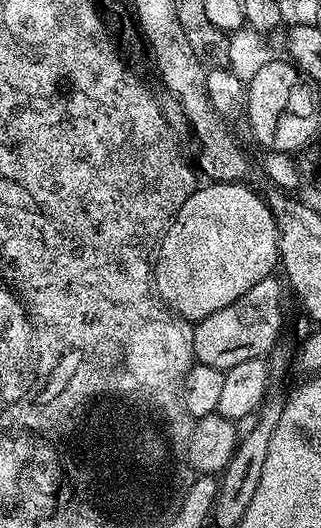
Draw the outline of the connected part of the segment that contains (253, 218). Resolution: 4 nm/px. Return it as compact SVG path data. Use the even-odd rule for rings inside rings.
M209 182L197 186L164 232L154 259L154 291L179 318L199 321L269 278L279 257L279 230L264 200L243 183Z

